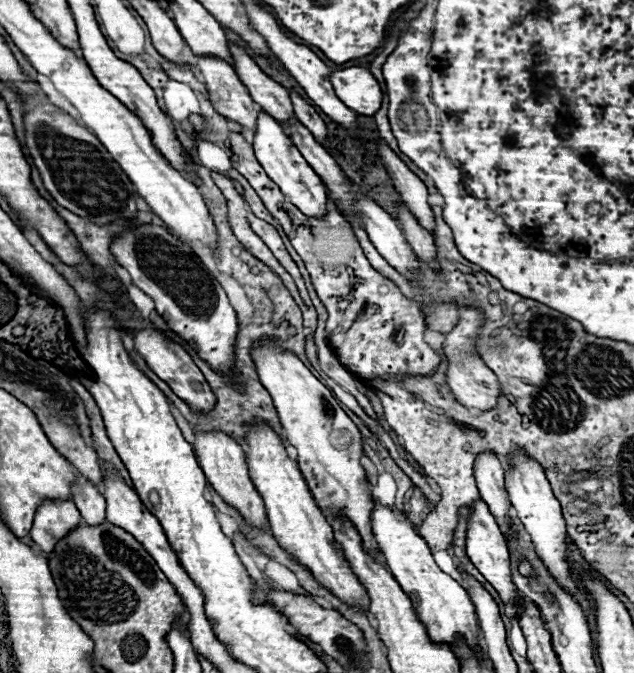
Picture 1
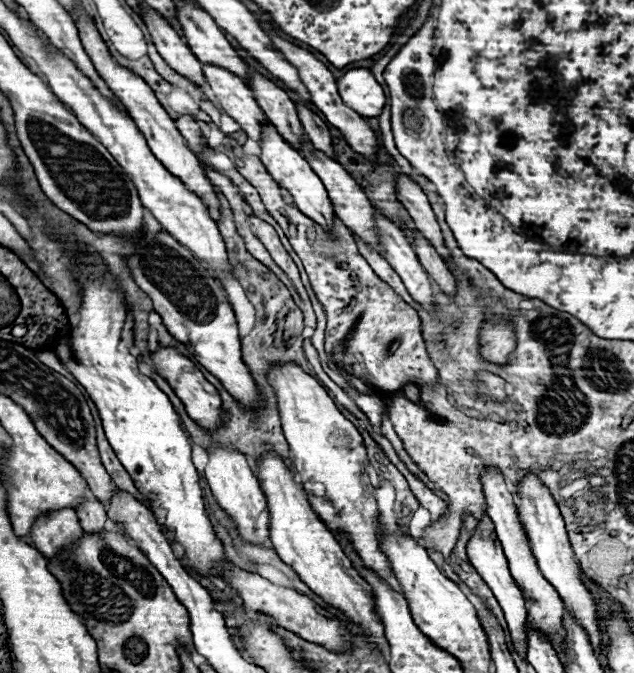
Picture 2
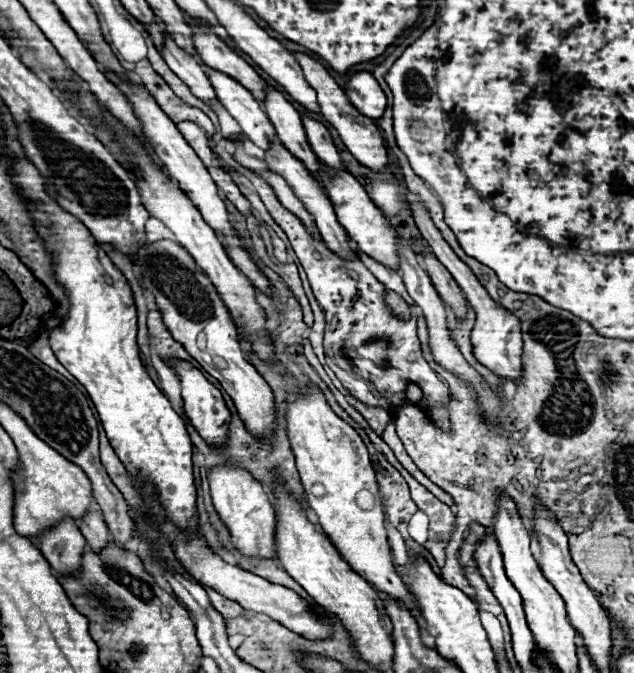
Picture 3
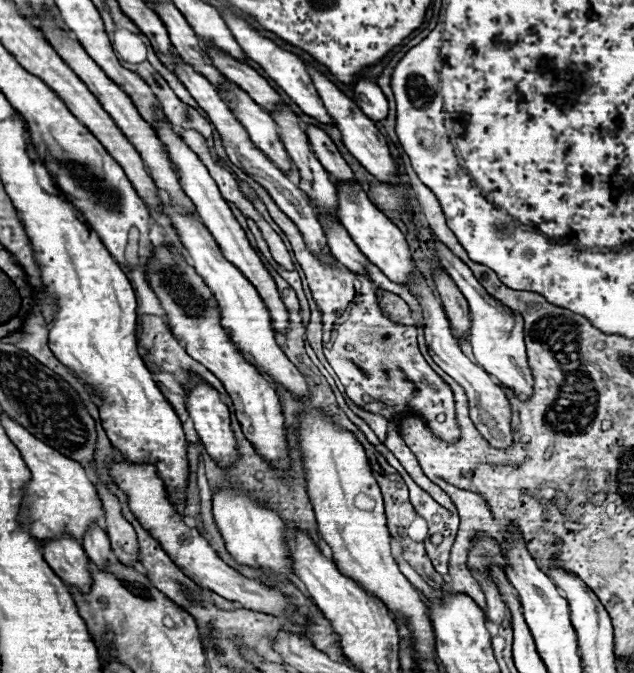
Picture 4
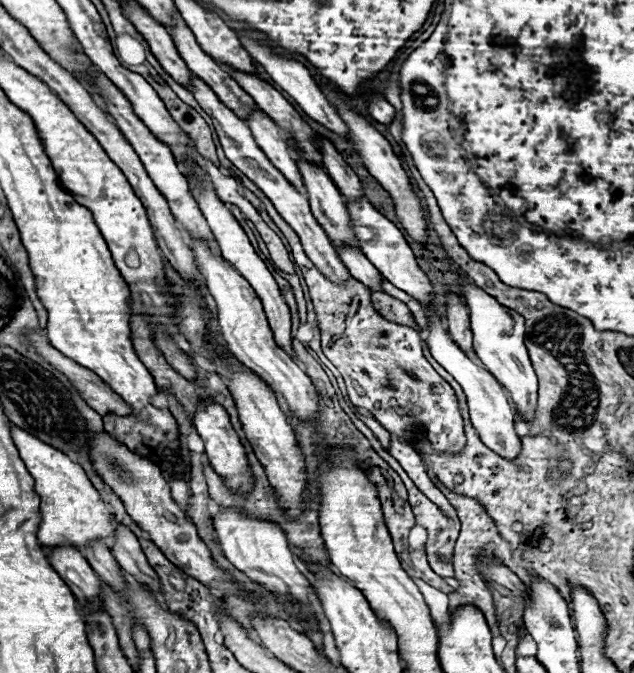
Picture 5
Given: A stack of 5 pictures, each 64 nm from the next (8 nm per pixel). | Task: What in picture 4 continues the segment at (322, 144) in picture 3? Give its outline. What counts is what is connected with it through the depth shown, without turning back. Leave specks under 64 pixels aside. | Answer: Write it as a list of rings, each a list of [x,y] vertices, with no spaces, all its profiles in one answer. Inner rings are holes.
[[[308,124],[306,134],[308,134],[308,140],[310,140],[310,146],[312,146],[314,154],[318,156],[320,164],[328,170],[328,174],[332,178],[336,178],[336,180],[354,180],[354,174],[352,174],[350,166],[340,156],[338,148],[334,146],[330,136],[322,128]]]

